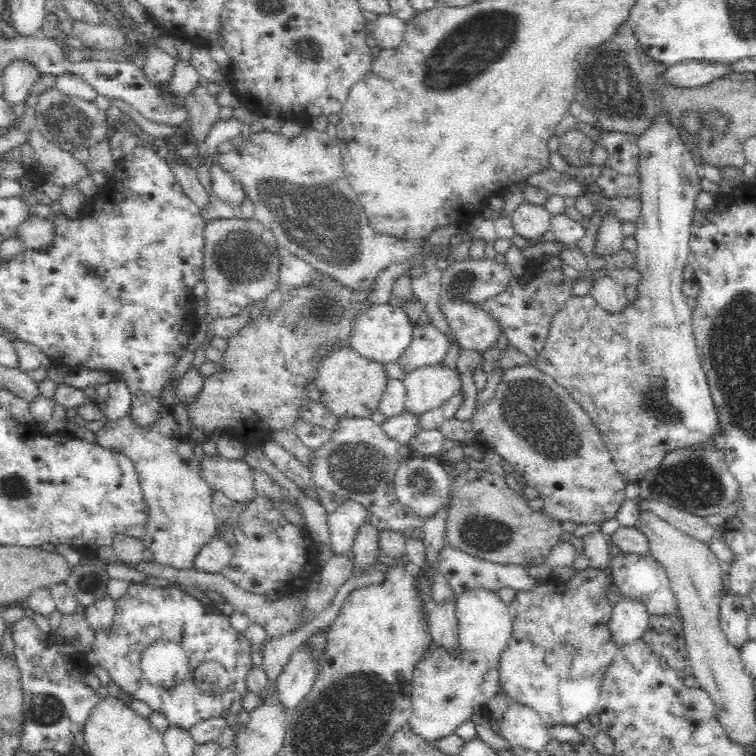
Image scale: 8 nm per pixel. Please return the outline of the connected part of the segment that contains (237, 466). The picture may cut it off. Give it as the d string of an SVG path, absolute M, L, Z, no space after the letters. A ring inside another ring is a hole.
M208 457L202 462L207 470L208 482L230 500L244 505L258 500L259 495L246 462Z

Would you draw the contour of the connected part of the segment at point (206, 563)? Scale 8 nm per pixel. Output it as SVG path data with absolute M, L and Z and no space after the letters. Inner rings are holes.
M220 535L206 542L194 555L192 567L198 572L217 573L232 558L235 549L223 542Z

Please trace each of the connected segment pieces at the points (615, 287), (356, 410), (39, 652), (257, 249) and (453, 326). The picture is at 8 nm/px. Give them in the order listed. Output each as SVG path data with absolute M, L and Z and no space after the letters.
M604 276L594 282L589 294L607 314L622 312L629 304L625 293L625 286L616 282L612 277Z
M352 345L332 351L320 366L316 386L324 397L324 406L339 418L368 418L380 409L388 382L386 363L358 353Z
M23 616L10 627L10 638L14 642L12 657L23 692L24 732L20 750L38 754L40 750L65 753L74 744L74 736L82 731L92 710L101 698L88 688L82 676L90 670L85 651L76 649L72 641L60 644L48 640L34 620Z
M239 215L232 218L212 219L207 222L204 244L204 281L207 284L205 293L208 318L224 318L238 314L242 307L261 298L278 285L275 238L260 223L252 219L241 219Z
M442 302L448 324L460 348L466 348L486 354L497 346L500 340L500 327L477 305L467 302Z

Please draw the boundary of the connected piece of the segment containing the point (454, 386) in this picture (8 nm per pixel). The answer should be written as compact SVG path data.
M443 361L409 370L404 383L407 389L405 408L419 414L442 406L462 391L460 372Z

